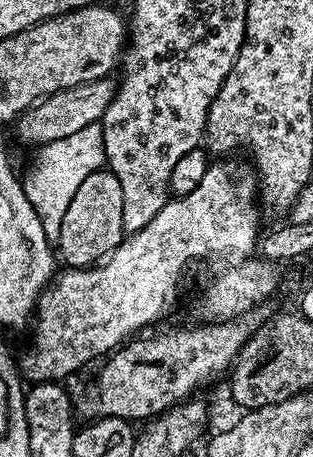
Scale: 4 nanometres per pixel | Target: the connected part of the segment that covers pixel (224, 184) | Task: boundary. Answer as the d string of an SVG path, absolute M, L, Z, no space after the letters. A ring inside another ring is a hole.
M211 163L206 169L200 186L183 196L174 196L144 226L144 230L129 233L122 243L105 260L88 268L66 268L59 271L38 295L36 319L33 321L34 337L30 340L30 349L20 356L20 376L30 384L65 381L65 376L73 374L77 368L85 366L97 356L106 358L115 350L137 337L149 324L154 324L166 312L170 304L170 295L174 292L174 279L182 272L189 260L198 260L201 256L214 256L217 252L226 252L234 248L235 257L246 258L255 251L260 240L258 232L258 212L254 209L256 192L242 180L237 180L222 164Z

